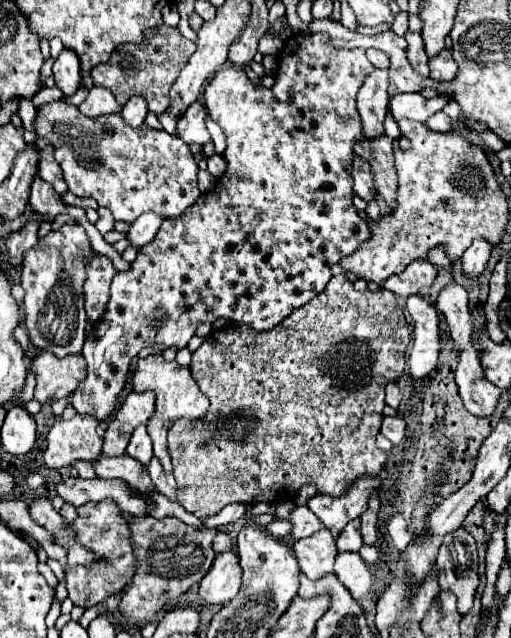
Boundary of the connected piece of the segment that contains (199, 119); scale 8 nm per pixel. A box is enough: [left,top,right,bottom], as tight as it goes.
[176,102,210,144]

